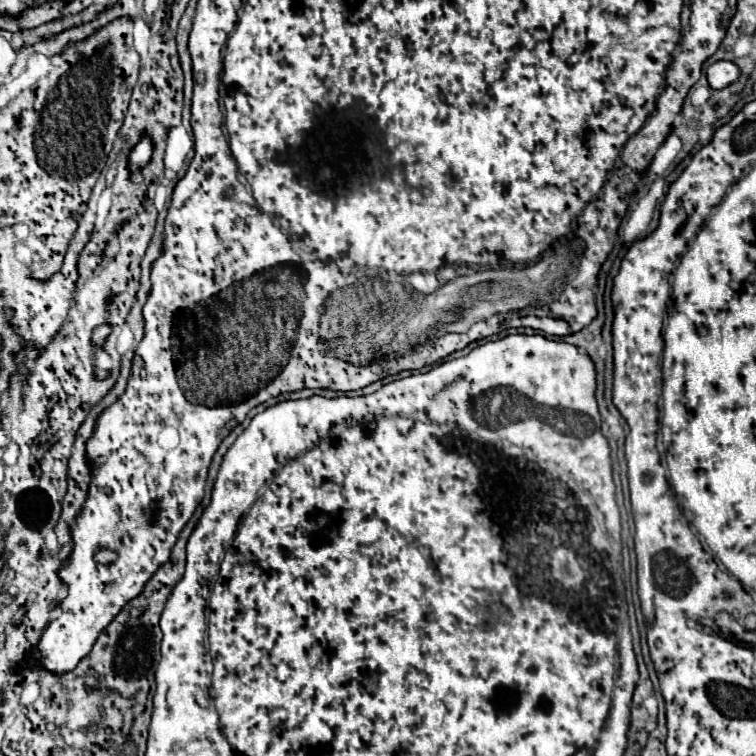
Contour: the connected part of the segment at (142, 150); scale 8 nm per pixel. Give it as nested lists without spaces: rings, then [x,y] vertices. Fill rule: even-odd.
[[[143,133],[141,139],[137,141],[137,145],[129,151],[129,163],[127,163],[127,169],[131,175],[139,173],[145,165],[149,165],[151,161],[151,155],[153,155],[153,139]]]

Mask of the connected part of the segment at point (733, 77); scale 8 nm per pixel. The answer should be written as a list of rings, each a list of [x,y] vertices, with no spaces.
[[[717,61],[707,69],[707,79],[711,89],[723,89],[737,81],[739,77],[739,67],[731,61]]]

